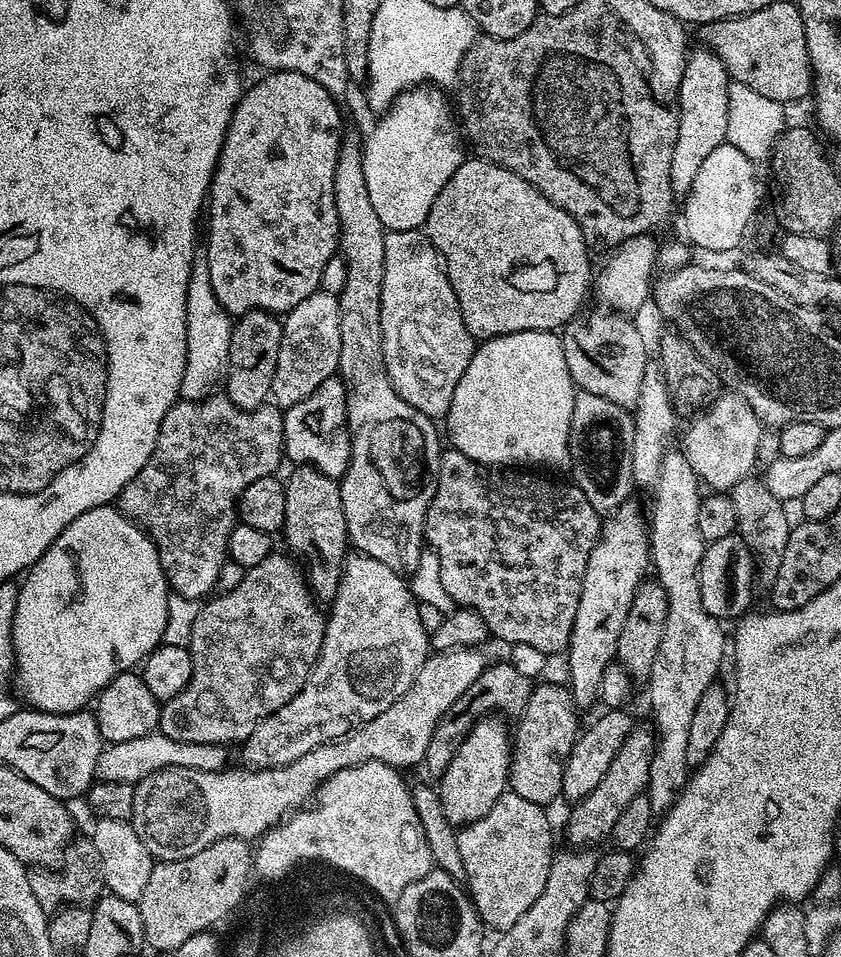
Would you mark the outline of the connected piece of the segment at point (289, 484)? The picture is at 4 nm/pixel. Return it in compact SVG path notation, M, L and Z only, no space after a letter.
M296 466L284 480L286 518L282 536L288 539L291 555L308 563L306 579L309 589L321 601L331 602L336 596L344 557L349 555L350 541L346 514L342 510L342 494L337 481L331 480L317 468Z

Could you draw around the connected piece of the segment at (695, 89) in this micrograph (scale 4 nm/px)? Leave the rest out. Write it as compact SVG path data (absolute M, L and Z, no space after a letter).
M699 51L689 55L678 93L678 138L674 158L670 158L670 182L673 193L680 198L687 196L690 186L694 186L694 178L702 161L726 141L730 77L724 63L712 51Z

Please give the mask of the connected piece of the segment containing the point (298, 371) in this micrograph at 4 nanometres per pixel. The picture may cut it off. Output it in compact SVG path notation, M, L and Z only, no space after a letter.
M316 291L310 298L302 298L298 306L294 306L283 317L282 350L278 350L278 366L274 370L271 399L275 407L286 410L302 398L310 398L326 378L337 375L340 367L340 351L342 350L342 330L340 329L340 301L329 292Z

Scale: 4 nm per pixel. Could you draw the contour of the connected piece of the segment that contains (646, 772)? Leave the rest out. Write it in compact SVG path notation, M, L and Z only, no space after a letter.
M634 726L622 742L622 747L618 749L618 754L614 754L614 762L610 762L610 767L606 769L606 774L602 777L602 782L586 794L586 798L575 801L571 805L572 813L568 816L568 825L564 832L568 835L569 845L572 846L596 846L599 840L608 840L618 822L619 816L630 806L636 796L641 795L647 789L650 778L650 762L656 753L656 734L651 727L640 728Z

